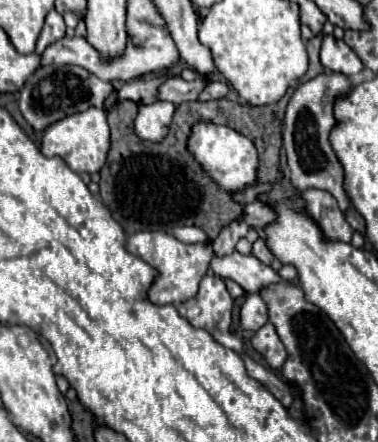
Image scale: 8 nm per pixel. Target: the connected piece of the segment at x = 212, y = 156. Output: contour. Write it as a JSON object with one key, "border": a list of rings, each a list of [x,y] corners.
{"border":[[[197,123],[189,137],[189,151],[201,163],[201,167],[219,183],[225,191],[241,191],[255,179],[257,171],[257,149],[251,139],[239,135],[231,127],[225,125],[211,125],[211,123]]]}

